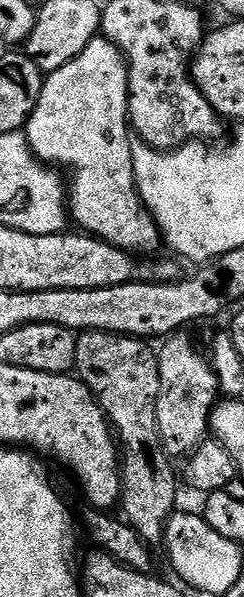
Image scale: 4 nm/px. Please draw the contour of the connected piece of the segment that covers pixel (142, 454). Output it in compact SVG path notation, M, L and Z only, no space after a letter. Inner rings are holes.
M83 331L77 335L77 348L75 349L75 368L76 378L81 382L86 383L90 391L97 396L97 403L105 410L105 417L109 421L110 428L115 432L116 438L119 440L119 458L121 460L121 497L119 500L119 511L125 522L130 523L139 533L139 537L143 537L143 541L150 545L157 545L165 538L165 526L169 523L170 517L178 510L177 507L177 483L179 487L179 471L175 466L174 460L165 452L165 446L161 440L159 433L159 417L157 416L157 402L159 401L159 389L161 388L161 378L159 377L159 365L157 364L158 352L153 351L148 342L144 339L136 339L133 335L116 335L110 331Z

